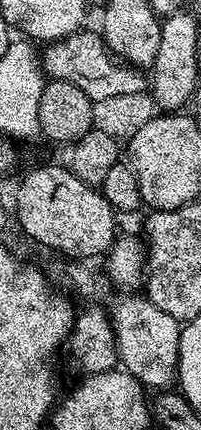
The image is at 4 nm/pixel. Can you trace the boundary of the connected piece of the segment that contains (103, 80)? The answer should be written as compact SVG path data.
M79 31L59 41L51 41L43 48L46 49L43 53L41 50L40 68L47 78L73 83L92 102L147 91L148 77L143 70L118 60L103 41L101 32L86 32Z

